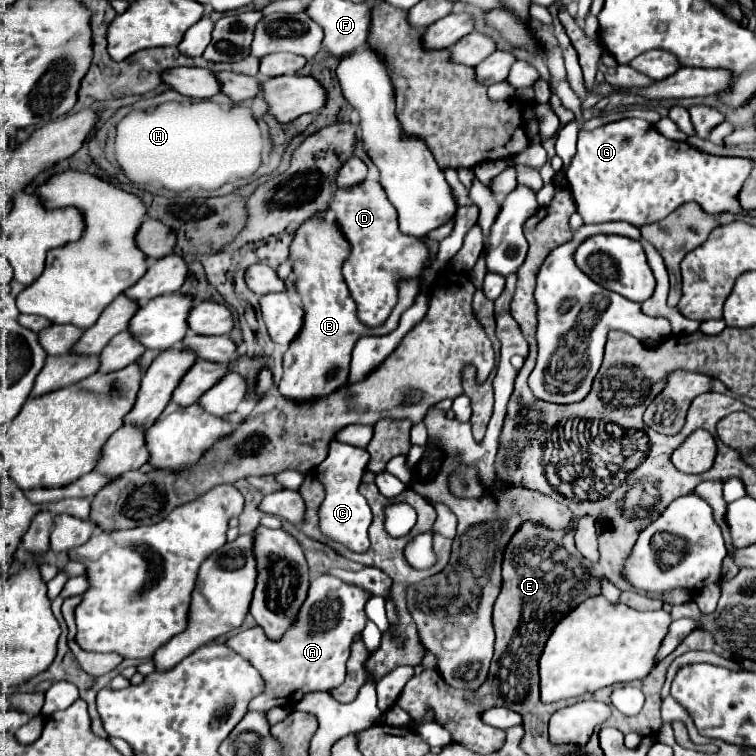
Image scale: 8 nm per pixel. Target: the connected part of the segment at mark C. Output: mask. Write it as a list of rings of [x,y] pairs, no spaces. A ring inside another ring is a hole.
[[[331,441],[329,443],[329,455],[327,459],[315,469],[315,477],[321,479],[325,485],[325,501],[319,507],[319,519],[321,519],[321,529],[327,537],[331,537],[337,543],[343,543],[351,551],[363,553],[369,547],[367,539],[367,529],[371,525],[371,509],[365,501],[365,497],[357,491],[361,477],[365,473],[369,461],[369,453],[365,449],[355,449],[353,445]]]

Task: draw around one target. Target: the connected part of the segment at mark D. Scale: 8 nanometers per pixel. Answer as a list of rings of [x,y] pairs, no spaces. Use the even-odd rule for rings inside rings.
[[[367,179],[353,191],[337,191],[331,211],[335,213],[337,229],[351,245],[341,273],[357,304],[359,320],[369,327],[382,325],[398,301],[399,281],[413,279],[427,265],[427,247],[421,239],[399,231],[397,211],[377,181]]]

